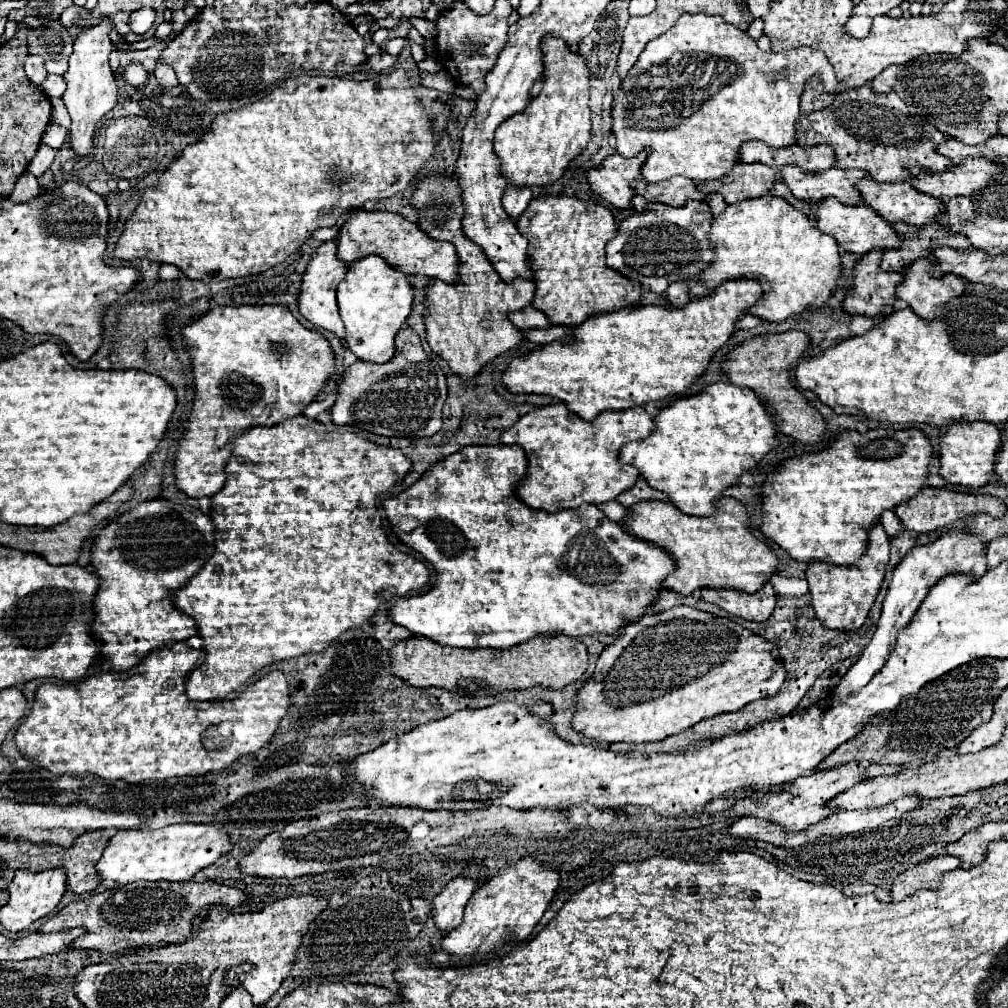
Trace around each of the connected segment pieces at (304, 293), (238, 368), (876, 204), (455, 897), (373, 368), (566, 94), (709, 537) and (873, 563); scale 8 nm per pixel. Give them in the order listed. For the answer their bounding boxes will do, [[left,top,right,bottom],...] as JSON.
[[298,240,346,341],[174,306,336,498],[856,178,946,226],[430,878,478,934],[332,328,446,438],[494,36,590,186],[620,496,780,594],[806,524,890,632]]

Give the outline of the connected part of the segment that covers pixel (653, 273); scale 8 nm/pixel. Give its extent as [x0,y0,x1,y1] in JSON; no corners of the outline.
[606,200,714,294]

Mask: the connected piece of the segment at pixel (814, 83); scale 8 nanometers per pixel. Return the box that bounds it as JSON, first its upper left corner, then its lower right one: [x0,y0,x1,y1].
[801,76,834,112]

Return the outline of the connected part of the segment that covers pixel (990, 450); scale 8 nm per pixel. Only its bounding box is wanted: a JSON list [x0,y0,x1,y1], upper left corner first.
[940,422,1002,488]

